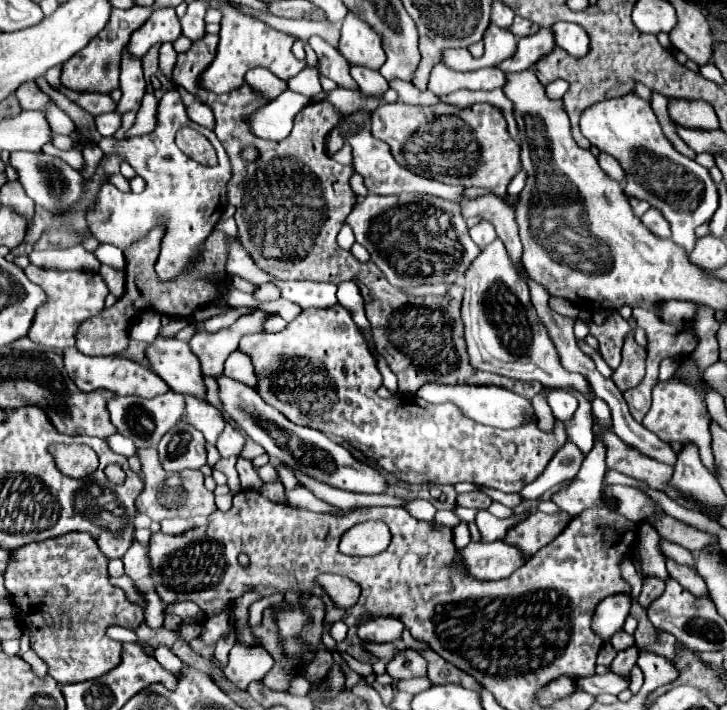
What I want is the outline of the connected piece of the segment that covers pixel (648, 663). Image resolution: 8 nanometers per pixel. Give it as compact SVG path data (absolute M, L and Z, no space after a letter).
M641 650L637 666L645 672L645 688L653 690L657 686L663 686L667 682L673 682L675 676L679 676L679 670L673 668L673 662L669 662L663 656L657 656L649 650Z

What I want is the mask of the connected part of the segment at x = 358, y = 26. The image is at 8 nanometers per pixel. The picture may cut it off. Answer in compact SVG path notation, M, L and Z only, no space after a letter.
M347 14L341 28L341 38L337 50L351 66L365 66L369 70L379 70L385 62L385 52L381 48L379 34L355 14Z

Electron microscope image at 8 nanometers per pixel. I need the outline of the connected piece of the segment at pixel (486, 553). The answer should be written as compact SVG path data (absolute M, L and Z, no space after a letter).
M505 540L471 542L461 550L461 556L467 572L479 576L481 580L507 578L525 562L525 554Z

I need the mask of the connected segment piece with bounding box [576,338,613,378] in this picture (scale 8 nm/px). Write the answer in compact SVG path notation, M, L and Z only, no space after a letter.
M577 339L577 343L583 352L589 355L592 360L595 362L596 368L598 372L604 376L605 378L611 378L613 374L613 370L607 365L607 363L603 360L599 351L593 350L590 346L588 346L584 340Z

